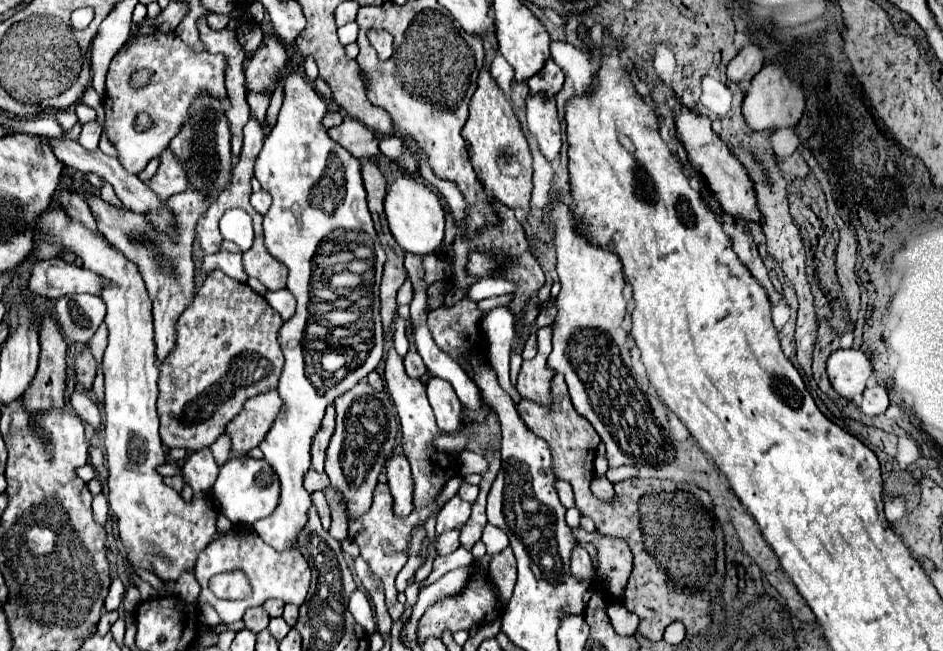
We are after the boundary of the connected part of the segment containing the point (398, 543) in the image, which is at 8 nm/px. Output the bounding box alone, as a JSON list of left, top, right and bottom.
[348,484,437,620]

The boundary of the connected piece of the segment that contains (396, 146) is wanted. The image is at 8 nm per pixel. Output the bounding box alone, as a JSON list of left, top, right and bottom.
[379,136,401,160]

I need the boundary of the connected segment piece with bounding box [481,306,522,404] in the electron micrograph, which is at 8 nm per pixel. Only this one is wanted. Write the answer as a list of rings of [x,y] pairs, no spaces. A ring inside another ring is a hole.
[[[505,306],[495,308],[485,314],[481,326],[489,342],[487,348],[489,348],[491,366],[497,372],[497,382],[517,404],[522,397],[509,380],[509,358],[511,358],[511,344],[515,336],[513,314]]]

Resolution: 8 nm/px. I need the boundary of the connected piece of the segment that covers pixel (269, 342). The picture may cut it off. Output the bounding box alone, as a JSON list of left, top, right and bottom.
[157,270,283,452]

